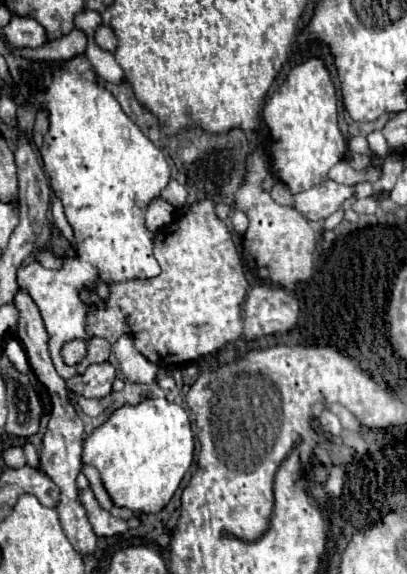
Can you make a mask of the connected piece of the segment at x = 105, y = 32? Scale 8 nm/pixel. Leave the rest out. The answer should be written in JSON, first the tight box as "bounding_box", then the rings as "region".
{"bounding_box":[96,24,116,52],"region":[[[100,24],[96,28],[96,44],[102,48],[102,50],[108,50],[108,52],[114,52],[116,50],[116,34],[112,32],[110,26],[106,24]]]}

